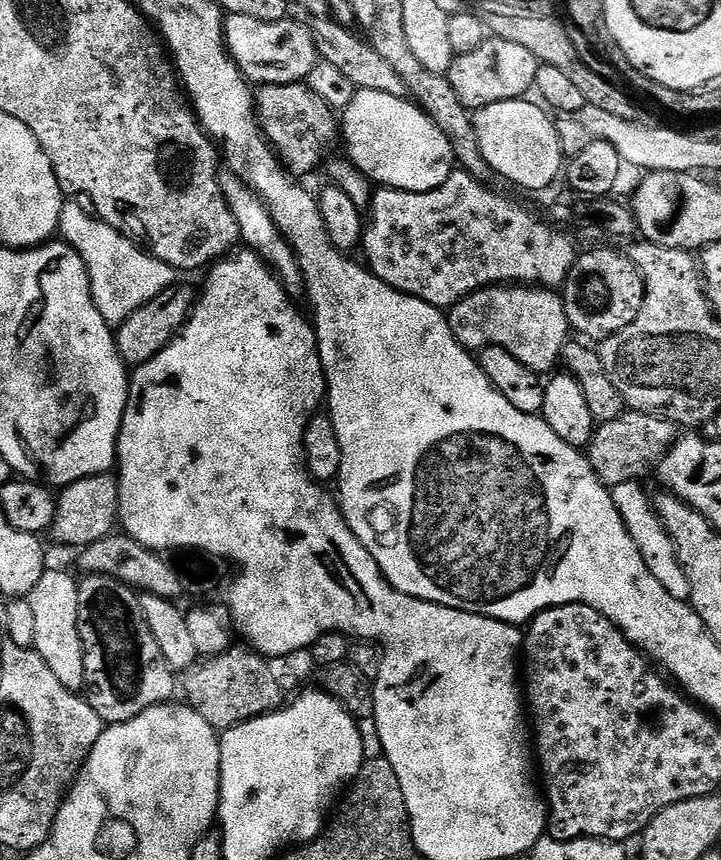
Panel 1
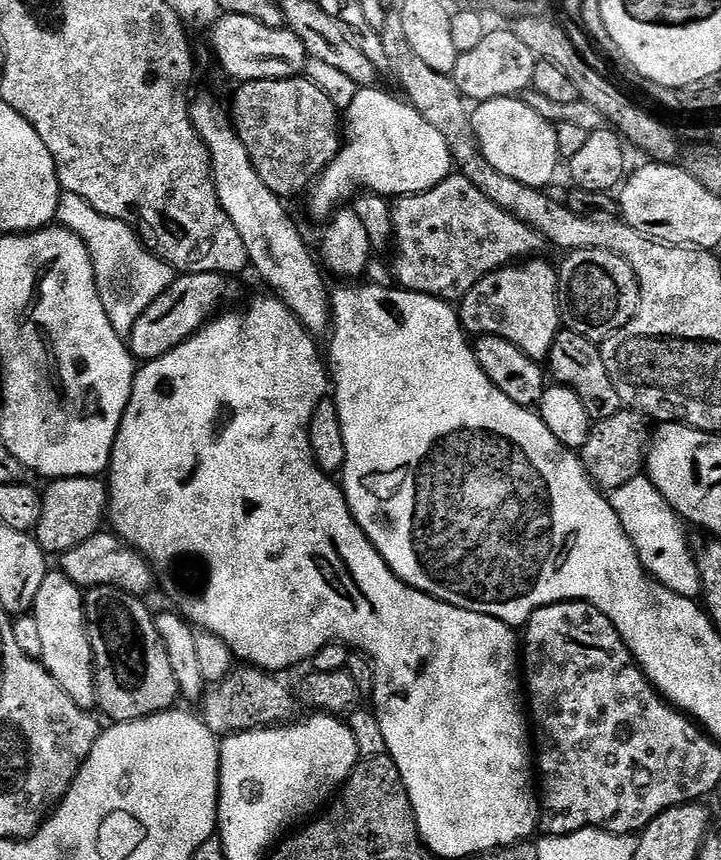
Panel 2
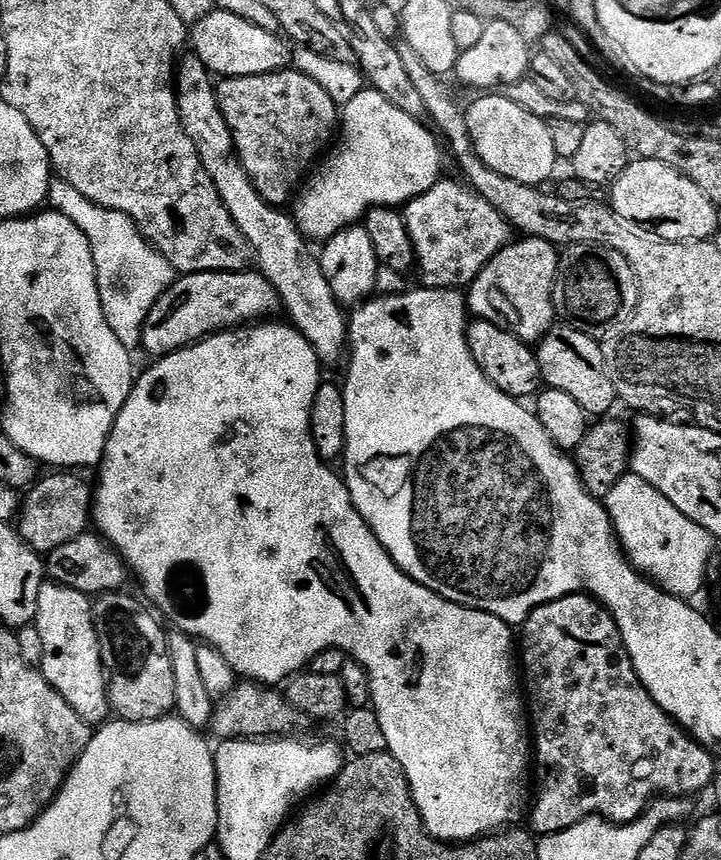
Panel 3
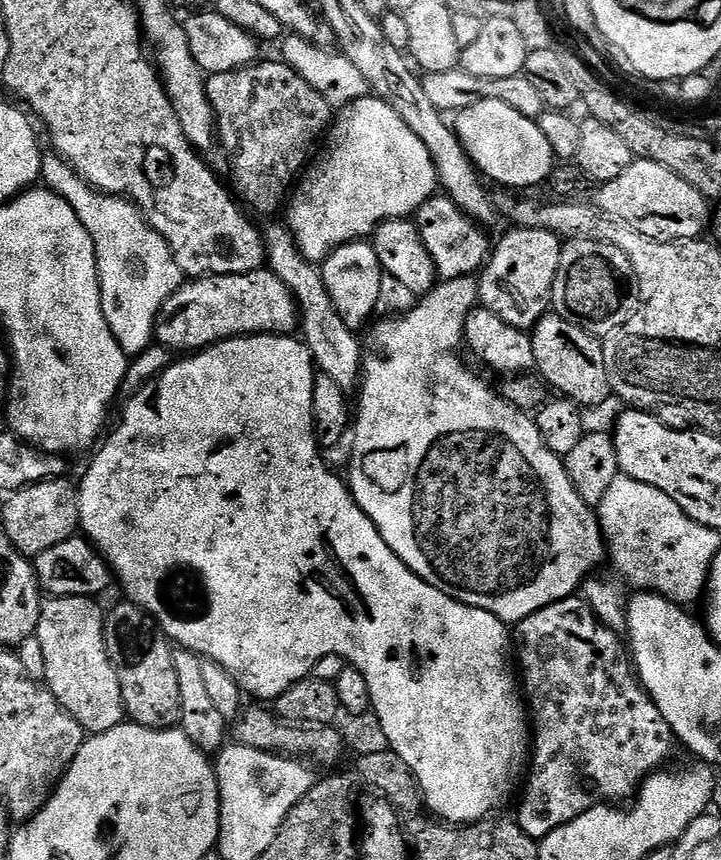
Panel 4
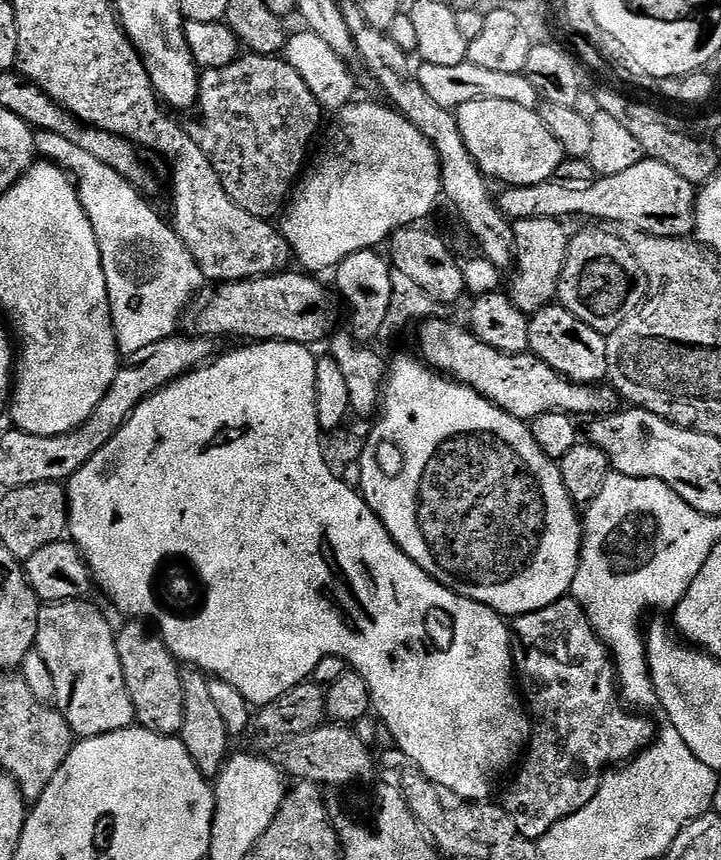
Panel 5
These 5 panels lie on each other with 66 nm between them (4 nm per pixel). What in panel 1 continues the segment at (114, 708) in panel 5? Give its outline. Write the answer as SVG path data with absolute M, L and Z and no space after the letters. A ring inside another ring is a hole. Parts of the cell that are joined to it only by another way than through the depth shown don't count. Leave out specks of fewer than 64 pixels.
M49 567L38 578L32 595L27 597L34 610L34 650L50 666L50 671L58 677L58 682L72 692L80 692L84 687L84 655L82 638L78 634L78 590L77 577L63 572L60 568Z

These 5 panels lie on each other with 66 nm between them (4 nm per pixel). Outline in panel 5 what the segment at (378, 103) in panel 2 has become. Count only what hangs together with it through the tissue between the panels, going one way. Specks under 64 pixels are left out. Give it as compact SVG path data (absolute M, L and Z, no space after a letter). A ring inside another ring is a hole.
M353 102L347 104L345 108L340 109L339 112L331 117L332 125L329 126L328 133L326 133L327 128L323 133L323 136L325 135L324 145L321 146L320 153L317 156L315 153L311 157L310 163L305 167L282 213L282 219L279 221L278 227L284 233L286 242L292 250L293 257L297 261L300 259L305 264L303 267L309 273L320 274L323 268L328 268L328 270L335 269L336 265L342 263L346 258L350 258L350 254L358 254L359 252L375 249L377 246L380 246L376 244L382 243L383 240L385 243L392 233L396 232L399 228L406 228L415 225L417 222L424 222L424 219L435 210L436 199L438 201L441 199L440 163L431 142L408 119L400 115L399 112L385 106L383 103L381 104L359 104L359 102Z

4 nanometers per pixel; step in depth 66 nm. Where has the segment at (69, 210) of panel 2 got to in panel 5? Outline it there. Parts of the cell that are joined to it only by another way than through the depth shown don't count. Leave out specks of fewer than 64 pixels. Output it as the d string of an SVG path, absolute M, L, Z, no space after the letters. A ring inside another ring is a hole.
M51 134L41 135L38 140L38 152L45 161L55 164L57 168L63 168L74 177L76 191L80 193L80 201L90 218L90 226L94 226L94 234L100 247L102 270L106 274L108 305L112 311L116 347L125 357L131 358L138 350L143 350L154 342L162 342L162 338L177 335L176 323L179 322L180 315L183 312L185 315L190 301L205 287L206 281L198 262L194 262L190 250L186 250L171 223L165 217L163 220L158 216L144 201L147 199L139 188L135 188L130 181L119 176L110 166L98 162L98 158L90 158L86 150L74 146L66 138Z

